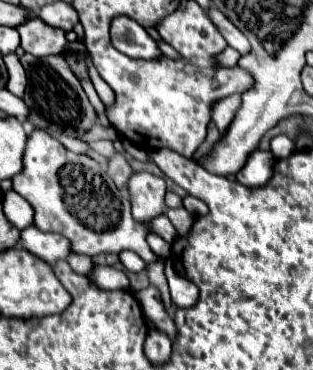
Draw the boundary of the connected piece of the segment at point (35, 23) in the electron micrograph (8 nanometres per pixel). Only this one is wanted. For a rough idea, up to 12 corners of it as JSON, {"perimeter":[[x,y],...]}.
{"perimeter":[[40,17],[18,25],[34,57],[64,55],[66,31]]}

